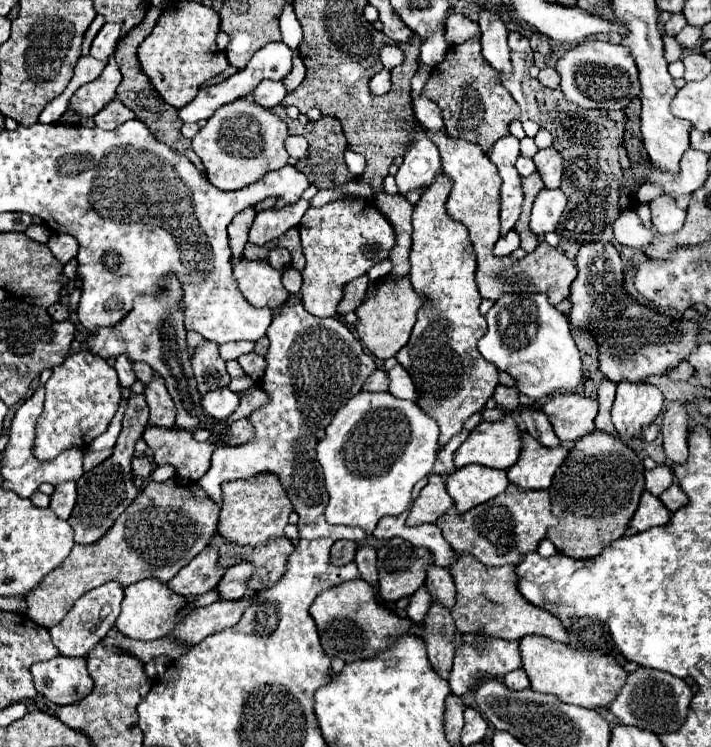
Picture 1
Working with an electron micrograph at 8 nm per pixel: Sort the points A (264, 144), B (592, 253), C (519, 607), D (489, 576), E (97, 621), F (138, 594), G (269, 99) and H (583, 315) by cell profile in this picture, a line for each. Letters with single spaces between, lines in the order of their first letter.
A
B H
C D
E
F
G

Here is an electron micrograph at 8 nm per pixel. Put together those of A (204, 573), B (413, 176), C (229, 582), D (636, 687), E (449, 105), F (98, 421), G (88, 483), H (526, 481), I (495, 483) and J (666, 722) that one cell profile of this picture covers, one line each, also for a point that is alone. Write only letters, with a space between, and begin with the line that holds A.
A
B
C
D J
E
F
G
H
I

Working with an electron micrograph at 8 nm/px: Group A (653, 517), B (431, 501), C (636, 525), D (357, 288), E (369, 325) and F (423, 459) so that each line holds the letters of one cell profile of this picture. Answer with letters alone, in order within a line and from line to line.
A C
B
D
E
F

